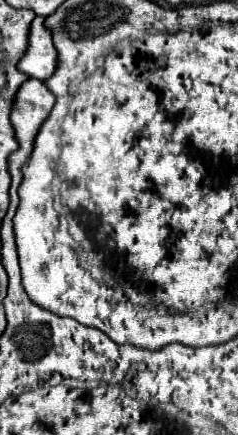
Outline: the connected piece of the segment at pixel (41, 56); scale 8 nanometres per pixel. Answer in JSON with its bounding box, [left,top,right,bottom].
[19,17,57,79]

